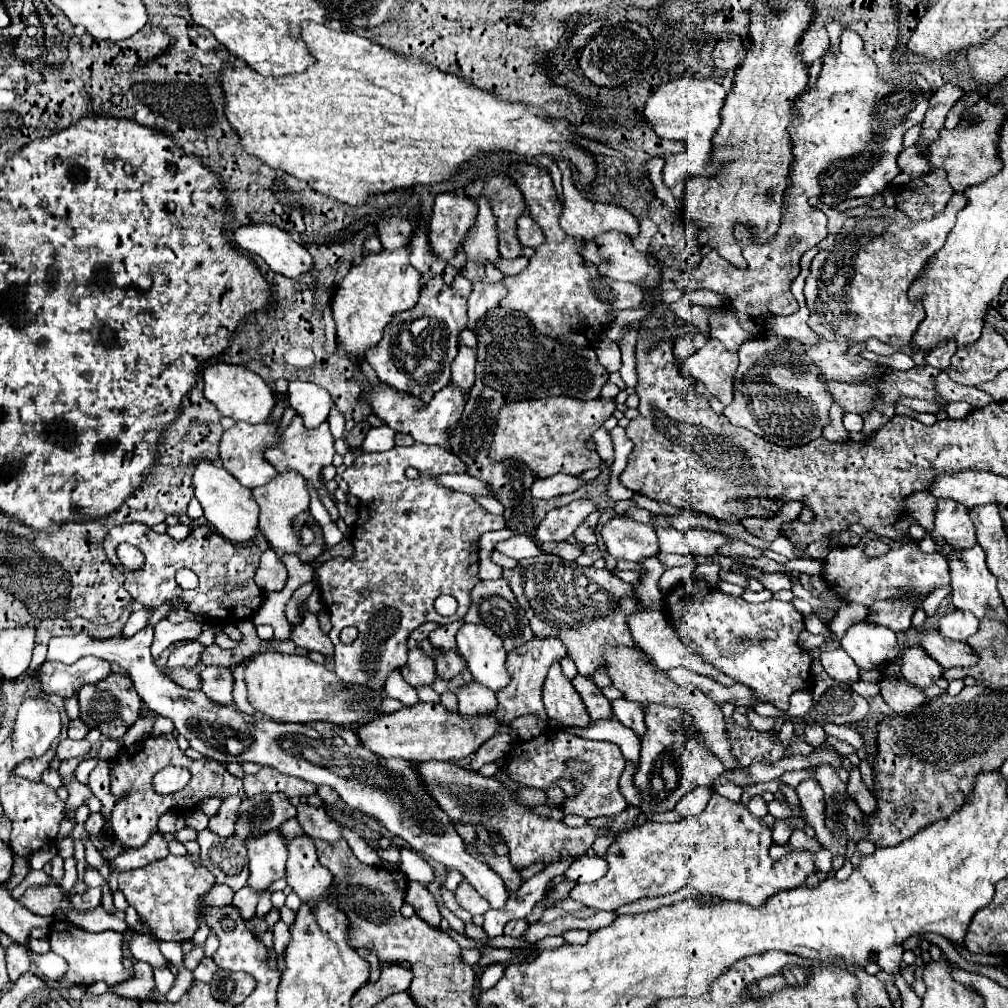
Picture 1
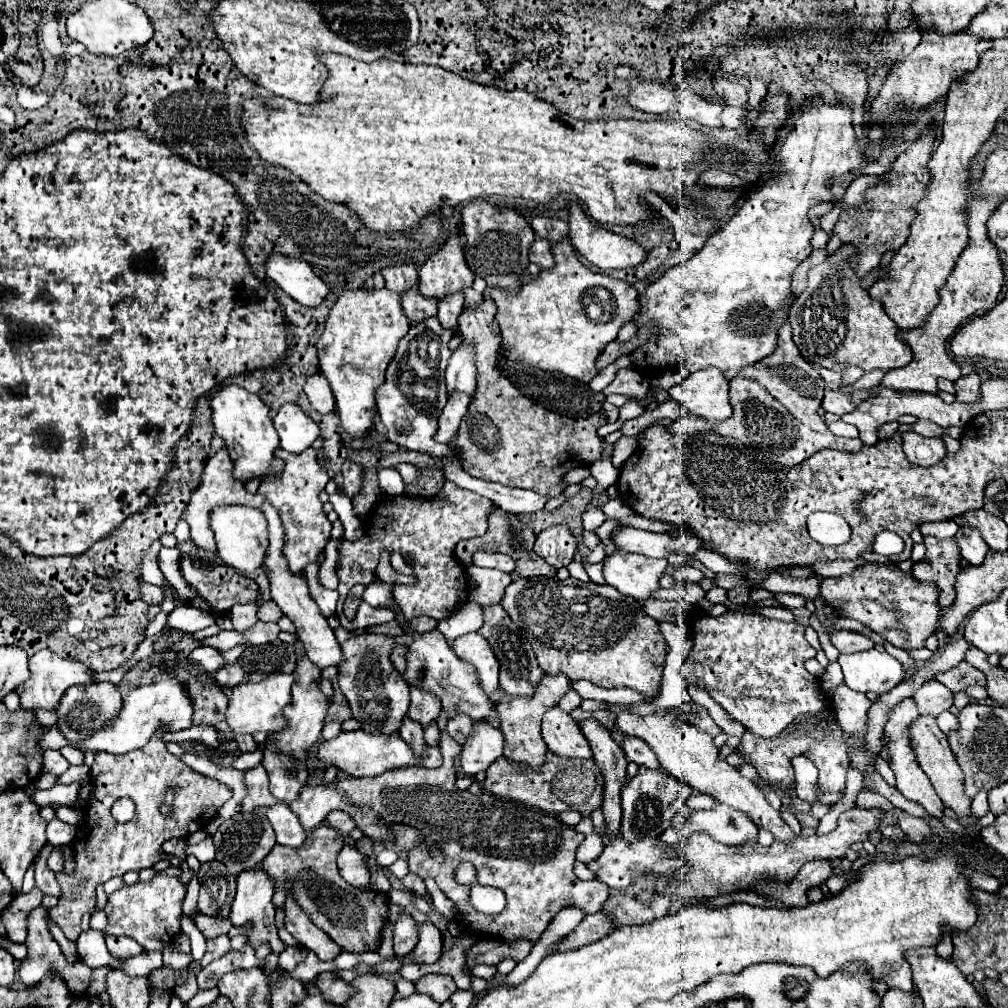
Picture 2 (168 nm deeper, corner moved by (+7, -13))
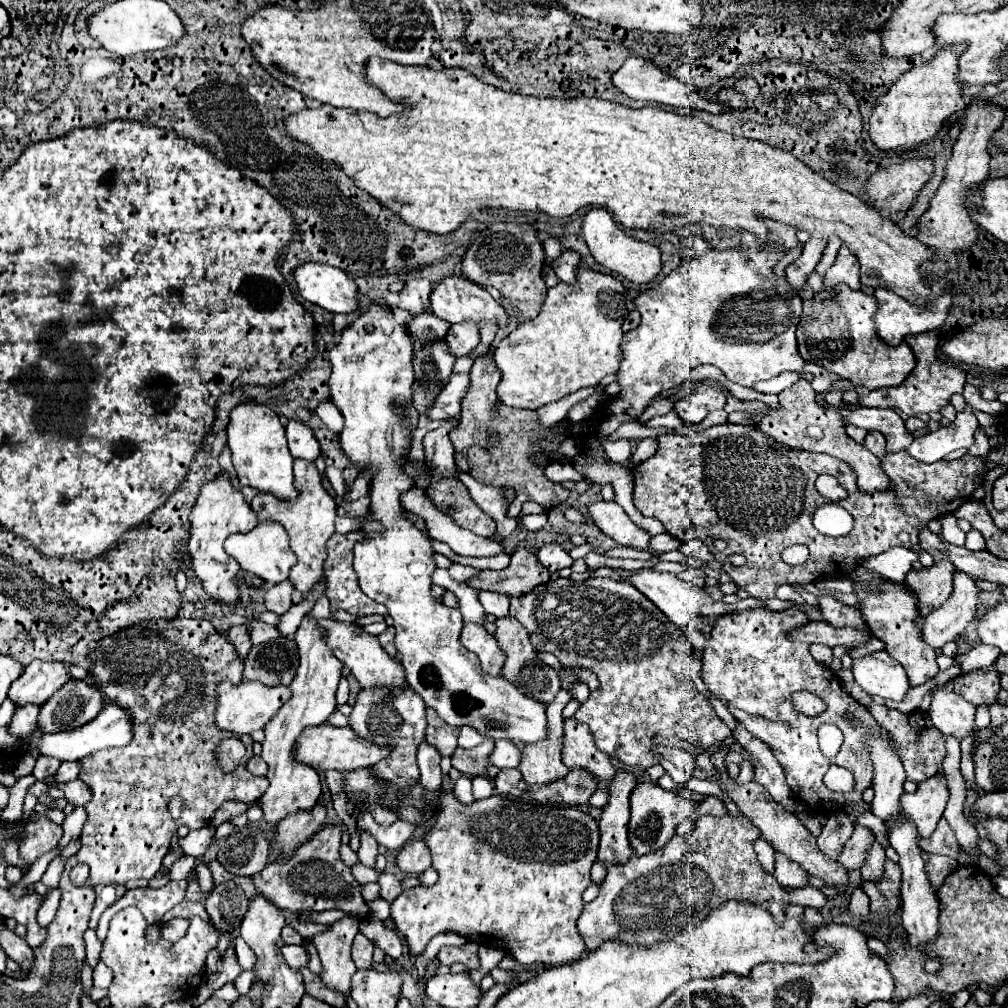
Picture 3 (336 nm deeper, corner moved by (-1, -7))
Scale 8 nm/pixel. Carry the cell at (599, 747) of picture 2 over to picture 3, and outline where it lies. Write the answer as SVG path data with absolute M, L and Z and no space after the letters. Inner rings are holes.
M618 770L610 790L610 800L600 818L600 850L598 860L604 866L622 866L630 860L632 848L628 844L628 820L630 820L630 792L636 786L636 778L630 772Z

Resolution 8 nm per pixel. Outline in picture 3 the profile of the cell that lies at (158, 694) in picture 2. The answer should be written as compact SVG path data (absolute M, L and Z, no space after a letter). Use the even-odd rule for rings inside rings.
M106 704L100 710L100 716L96 716L92 722L74 728L74 730L64 730L56 734L46 734L38 742L38 754L40 756L54 756L58 760L80 760L88 754L94 754L104 748L114 748L114 746L126 746L132 740L132 720L130 716L122 710L116 708L114 704Z

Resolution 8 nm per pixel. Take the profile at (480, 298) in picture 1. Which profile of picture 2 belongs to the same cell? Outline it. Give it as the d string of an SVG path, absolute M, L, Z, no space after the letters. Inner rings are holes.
M464 342L452 352L448 366L446 366L446 386L448 392L462 390L466 394L474 394L476 390L476 348L470 346L470 342Z

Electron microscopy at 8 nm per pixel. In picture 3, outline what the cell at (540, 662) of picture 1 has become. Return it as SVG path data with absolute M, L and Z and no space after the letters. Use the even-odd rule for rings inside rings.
M560 690L556 700L548 704L548 744L528 744L522 748L522 760L518 770L524 776L526 784L550 784L568 774L560 754L562 754L562 740L564 740L564 720L562 710L568 704L570 694L568 690Z

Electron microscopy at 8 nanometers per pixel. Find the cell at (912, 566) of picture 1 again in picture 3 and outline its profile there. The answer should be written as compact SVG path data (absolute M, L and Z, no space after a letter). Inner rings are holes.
M892 580L884 582L884 592L880 594L864 594L860 592L860 588L856 586L856 592L860 596L860 612L864 616L864 620L868 622L868 628L872 630L872 634L880 640L886 642L886 650L892 654L894 660L898 660L906 674L908 674L908 682L912 688L926 684L928 680L932 680L940 668L936 664L936 652L932 648L928 648L928 644L924 644L924 640L920 640L920 624L922 618L916 612L916 596L912 596L912 592L908 592L908 588L904 588L902 584L896 584Z

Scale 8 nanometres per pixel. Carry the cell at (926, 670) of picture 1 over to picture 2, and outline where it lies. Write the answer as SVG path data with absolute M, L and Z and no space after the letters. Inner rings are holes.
M936 680L924 682L914 692L912 698L920 714L928 714L928 716L938 716L942 710L948 710L952 706L952 692L946 686L940 686L940 682Z

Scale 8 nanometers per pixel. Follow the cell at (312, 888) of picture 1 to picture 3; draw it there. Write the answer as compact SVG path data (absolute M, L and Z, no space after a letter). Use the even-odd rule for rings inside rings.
M358 918L338 920L330 930L312 938L322 962L322 984L336 992L342 992L344 996L350 994L350 980L356 972L356 964L352 964L350 958L350 946L358 932L356 920Z

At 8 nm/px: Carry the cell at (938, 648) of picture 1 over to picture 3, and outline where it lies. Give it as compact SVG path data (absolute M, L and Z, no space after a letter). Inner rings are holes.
M974 670L966 676L958 676L952 680L954 690L972 706L992 706L998 702L998 692L1000 692L1000 678L996 670L984 672L984 670Z

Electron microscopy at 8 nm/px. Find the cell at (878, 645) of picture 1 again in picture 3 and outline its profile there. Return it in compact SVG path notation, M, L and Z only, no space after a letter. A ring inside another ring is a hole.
M886 650L868 654L852 662L852 674L856 682L870 694L884 700L904 700L908 692L908 676L900 662L892 660Z

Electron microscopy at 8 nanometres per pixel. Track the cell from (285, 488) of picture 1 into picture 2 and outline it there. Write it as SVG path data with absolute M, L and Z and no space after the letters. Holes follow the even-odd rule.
M264 502L260 506L260 510L264 512L266 516L266 522L268 522L268 540L270 540L270 546L268 546L268 552L266 552L266 576L270 580L270 594L272 594L272 600L280 606L280 610L284 612L284 616L288 616L294 626L296 626L296 634L300 638L300 642L304 644L306 648L306 656L308 660L316 666L316 668L326 668L326 666L332 666L332 664L338 664L342 654L340 654L340 644L336 642L334 638L334 632L332 628L328 626L328 620L320 614L316 602L310 598L308 594L308 584L306 584L306 578L302 572L292 572L288 568L288 560L284 556L284 542L286 542L286 534L284 534L284 526L280 522L280 516L278 516L278 510Z

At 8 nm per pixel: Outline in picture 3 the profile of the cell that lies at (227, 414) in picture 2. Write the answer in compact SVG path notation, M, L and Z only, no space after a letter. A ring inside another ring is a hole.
M244 402L230 412L228 446L232 450L232 462L242 486L252 486L258 492L274 494L280 500L292 500L298 496L292 484L292 456L288 456L288 444L284 428L268 406Z

